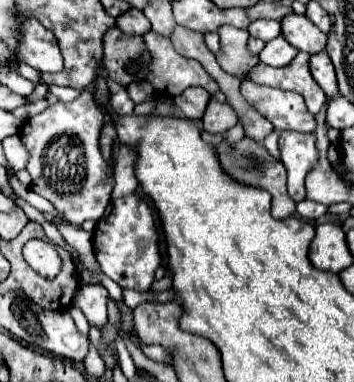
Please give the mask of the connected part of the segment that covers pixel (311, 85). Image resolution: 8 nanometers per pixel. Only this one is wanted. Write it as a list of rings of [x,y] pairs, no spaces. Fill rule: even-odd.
[[[299,52],[293,58],[293,62],[283,68],[259,64],[249,72],[249,78],[257,84],[265,84],[271,88],[299,92],[305,98],[305,104],[311,114],[321,112],[321,108],[327,102],[327,96],[323,94],[323,90],[319,88],[319,84],[313,80],[309,72],[309,54],[303,52]]]

